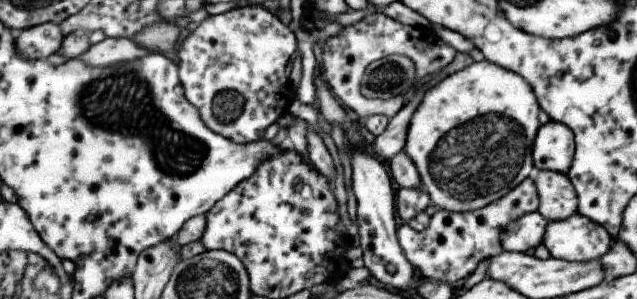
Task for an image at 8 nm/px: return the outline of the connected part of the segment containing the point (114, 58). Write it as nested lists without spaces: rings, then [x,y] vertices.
[[[106,37],[103,41],[91,45],[83,54],[80,54],[78,57],[79,60],[83,61],[84,65],[88,67],[97,67],[103,68],[108,66],[113,66],[119,63],[124,63],[127,61],[134,61],[144,56],[147,56],[151,53],[159,52],[150,52],[148,48],[141,46],[140,44],[135,44],[133,39],[125,37]]]

